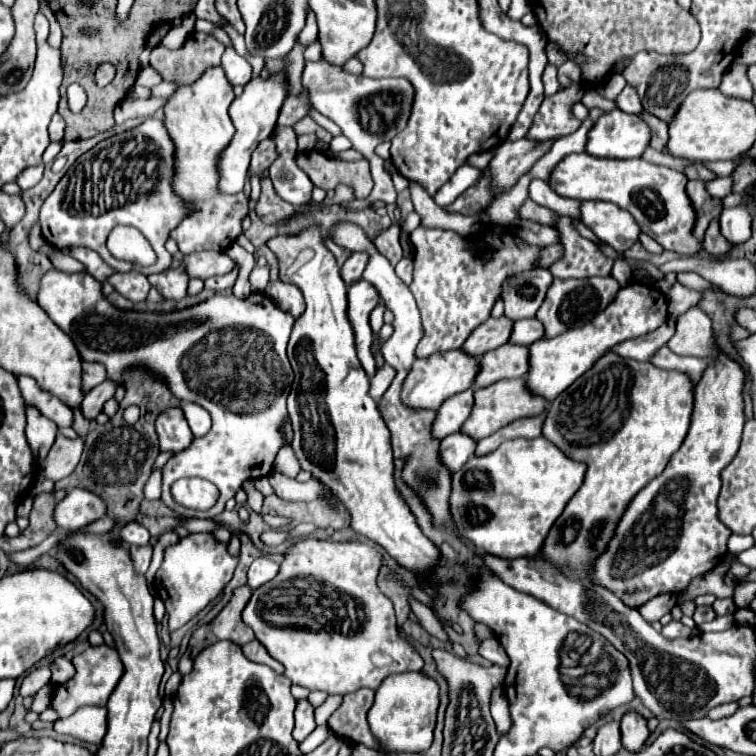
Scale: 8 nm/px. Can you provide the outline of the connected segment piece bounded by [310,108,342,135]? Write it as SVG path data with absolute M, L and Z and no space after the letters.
M314 108L310 110L310 117L312 117L318 125L326 129L326 131L330 131L332 135L340 135L340 133L342 133L342 131L338 131L338 125L334 125L330 119L324 117L324 115L320 114Z

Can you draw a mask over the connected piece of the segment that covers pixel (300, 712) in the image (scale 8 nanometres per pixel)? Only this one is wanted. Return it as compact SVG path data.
M300 699L296 705L296 727L294 727L294 739L300 743L314 731L314 705L308 699Z

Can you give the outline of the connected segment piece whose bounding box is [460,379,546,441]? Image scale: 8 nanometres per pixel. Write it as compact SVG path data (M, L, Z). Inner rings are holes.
M524 379L498 381L498 383L490 385L490 387L474 391L474 407L472 407L470 417L462 425L460 433L472 437L474 441L480 441L484 437L496 433L498 429L502 429L502 425L508 425L510 421L514 421L518 417L530 417L530 415L542 413L544 407L546 407L546 399L536 399L534 395L530 395L524 389Z

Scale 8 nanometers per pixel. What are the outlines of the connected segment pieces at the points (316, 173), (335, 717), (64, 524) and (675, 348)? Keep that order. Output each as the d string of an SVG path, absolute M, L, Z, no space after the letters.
M310 151L310 153L298 153L296 163L310 177L310 181L324 191L334 189L338 183L346 183L354 187L356 199L366 199L372 193L374 181L370 177L368 159L338 161L326 157L320 151Z
M358 689L354 693L344 695L344 703L328 719L330 729L352 743L364 743L366 747L378 749L378 743L370 735L366 723L366 713L374 703L374 695L374 689Z
M72 489L66 493L66 497L60 503L56 503L52 517L60 529L76 531L104 517L104 513L106 513L106 505L98 497L90 495L90 491Z
M690 309L678 317L676 333L667 345L671 351L682 356L702 358L717 356L719 353L712 321L700 309Z

